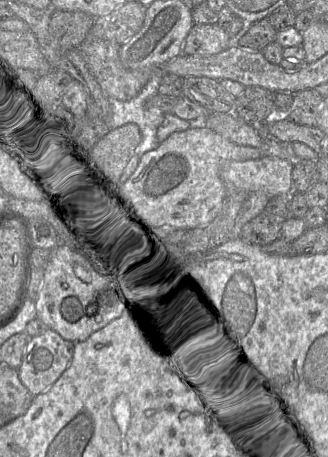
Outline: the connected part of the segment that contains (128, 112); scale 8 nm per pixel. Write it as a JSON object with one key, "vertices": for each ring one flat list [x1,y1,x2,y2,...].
{"vertices":[[155,68,149,81,142,91,133,99,121,101,109,97,109,130,114,130,123,125,134,123,141,132,141,142,136,147,135,152,124,169,118,181,118,189,137,168,141,157,148,151,157,148,159,145,157,139,158,127,163,123,165,114,155,107,147,107,147,101,159,94,159,85,162,77,167,74,162,68]]}

